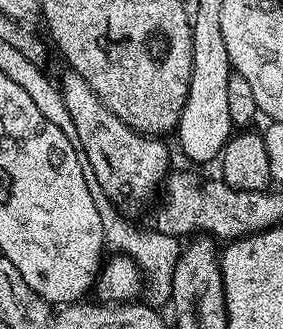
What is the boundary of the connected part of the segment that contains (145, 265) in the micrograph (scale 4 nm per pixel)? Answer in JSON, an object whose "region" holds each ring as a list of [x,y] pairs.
{"region":[[[100,192],[94,201],[97,215],[100,216],[104,246],[112,254],[123,254],[134,260],[143,274],[143,295],[152,308],[162,308],[171,299],[173,271],[176,270],[177,259],[180,257],[183,245],[180,238],[165,235],[152,228],[135,227],[118,210],[118,204],[109,195]]]}

